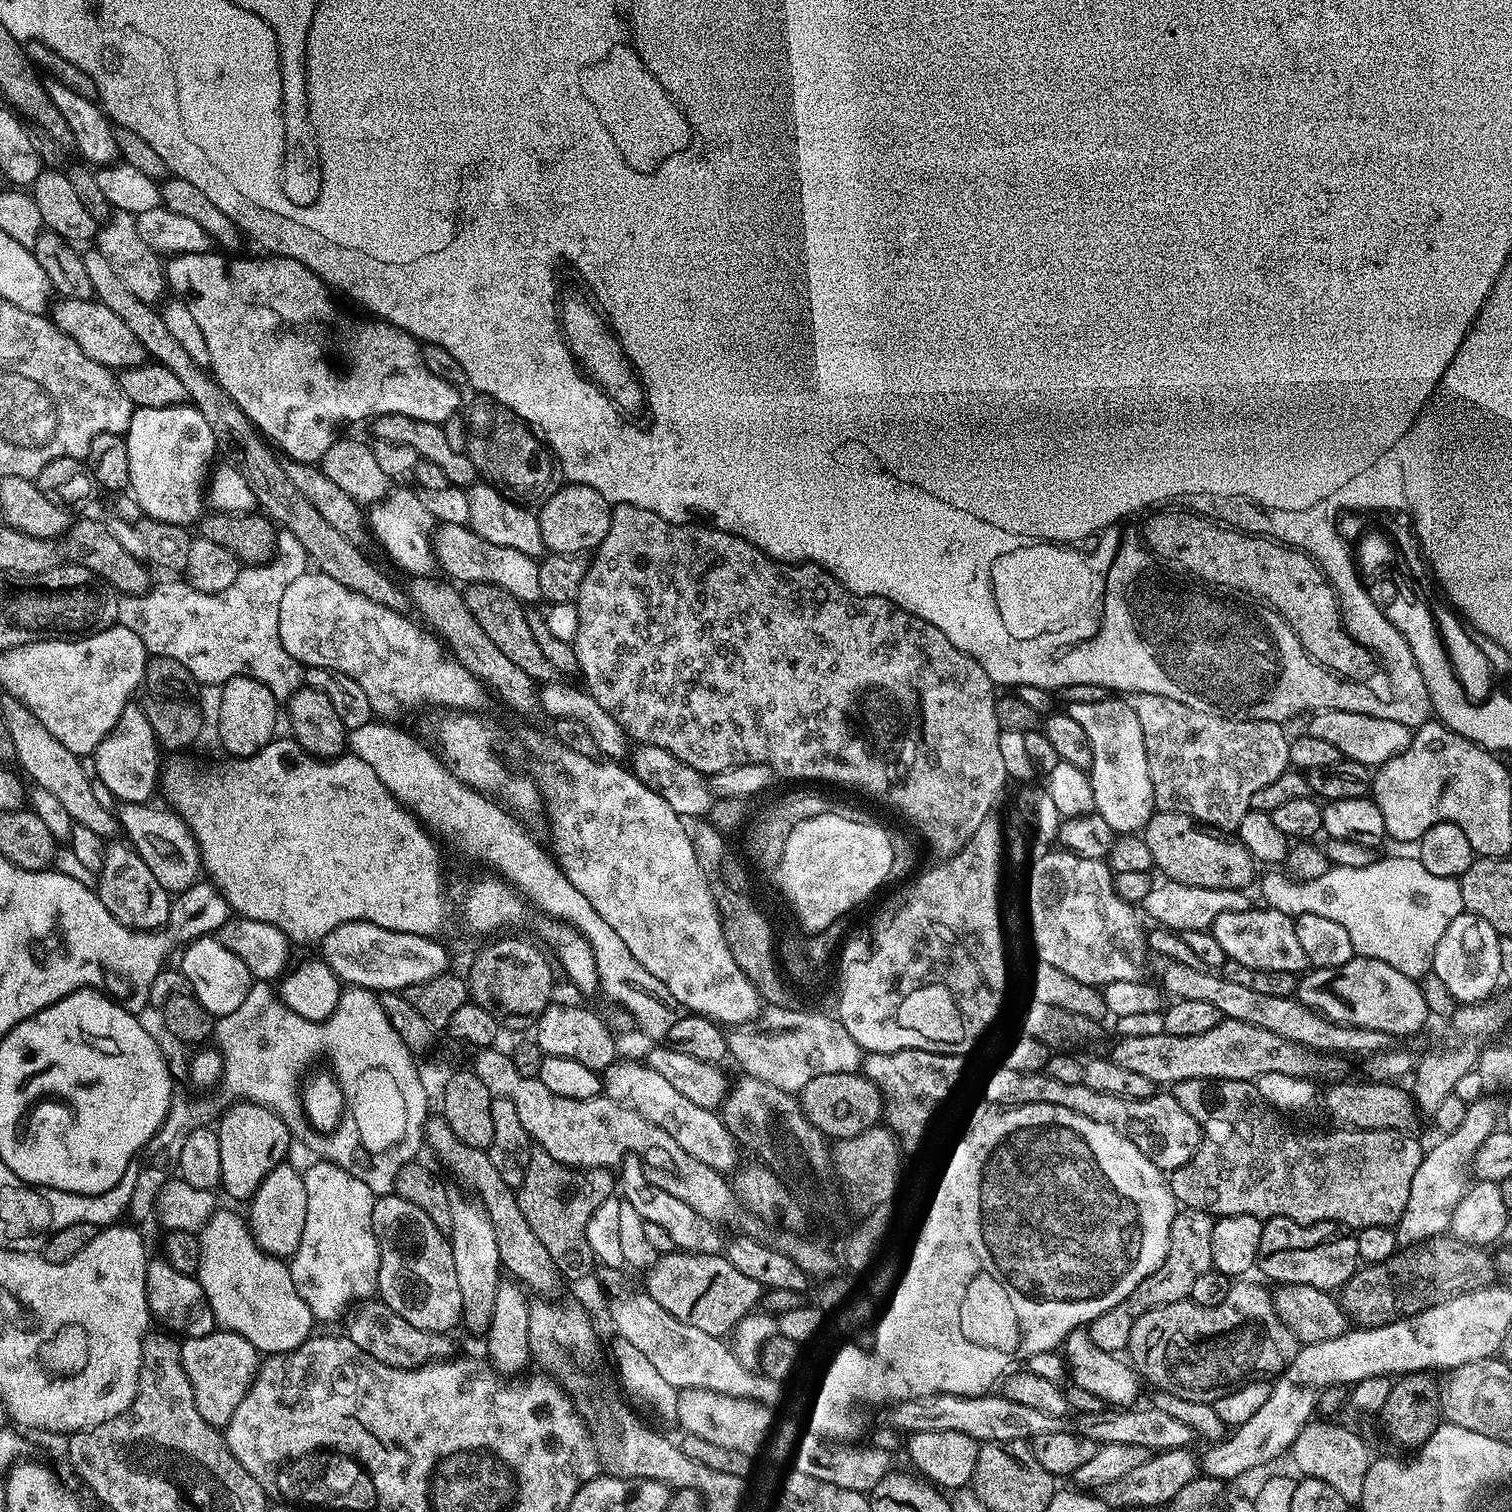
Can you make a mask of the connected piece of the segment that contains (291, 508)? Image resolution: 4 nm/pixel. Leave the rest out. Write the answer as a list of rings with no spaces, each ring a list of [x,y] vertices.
[[[90,248],[90,251],[83,253],[83,257],[83,265],[86,266],[86,274],[90,277],[93,295],[126,322],[127,328],[131,329],[131,333],[138,338],[147,355],[155,363],[166,366],[170,374],[174,374],[182,381],[182,386],[186,386],[188,391],[191,407],[196,408],[198,414],[206,418],[206,422],[210,422],[210,430],[214,430],[217,449],[221,453],[236,452],[235,463],[244,473],[246,482],[250,482],[250,490],[254,490],[259,511],[275,521],[283,531],[292,534],[305,548],[309,561],[319,571],[325,572],[336,582],[342,582],[347,588],[362,593],[374,602],[393,608],[396,612],[407,613],[410,608],[409,593],[405,589],[403,592],[386,573],[382,572],[363,552],[365,549],[361,545],[342,538],[342,534],[338,534],[338,530],[334,530],[334,526],[330,526],[330,522],[326,522],[326,518],[322,518],[322,514],[318,514],[318,510],[314,510],[314,506],[310,506],[310,502],[306,502],[306,498],[298,494],[294,482],[286,478],[281,457],[274,451],[273,445],[256,431],[250,418],[246,418],[244,411],[236,405],[234,398],[230,398],[230,394],[226,394],[226,390],[222,390],[216,379],[209,375],[202,365],[194,362],[190,354],[186,354],[183,346],[170,334],[163,315],[152,304],[134,298],[134,294],[123,285],[99,249]]]

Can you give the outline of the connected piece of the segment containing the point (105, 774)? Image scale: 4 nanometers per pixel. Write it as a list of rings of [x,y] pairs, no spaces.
[[[130,702],[122,710],[116,725],[102,738],[94,753],[95,779],[102,785],[103,791],[117,796],[118,801],[125,804],[148,804],[152,799],[152,791],[157,791],[158,781],[162,776],[161,749],[156,742],[156,735],[146,722],[146,714],[139,703]]]

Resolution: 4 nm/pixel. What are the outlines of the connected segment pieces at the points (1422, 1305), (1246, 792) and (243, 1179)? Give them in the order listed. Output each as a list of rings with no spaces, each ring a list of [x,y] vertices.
[[[1451,1234],[1415,1241],[1401,1247],[1394,1255],[1382,1262],[1357,1267],[1354,1275],[1339,1289],[1340,1309],[1351,1323],[1353,1320],[1353,1325],[1361,1328],[1377,1328],[1383,1324],[1392,1324],[1395,1320],[1402,1320],[1405,1316],[1417,1316],[1422,1310],[1430,1306],[1438,1306],[1450,1298],[1462,1295],[1463,1292],[1489,1287],[1494,1280],[1494,1268],[1489,1257],[1488,1260],[1484,1257],[1484,1253],[1481,1247],[1459,1240]]]
[[[1138,693],[1130,703],[1142,725],[1159,811],[1181,812],[1204,825],[1236,830],[1250,809],[1254,793],[1289,771],[1290,736],[1274,721],[1238,720],[1161,694]]]
[[[247,1102],[233,1104],[236,1105],[221,1118],[216,1128],[222,1157],[220,1188],[230,1199],[248,1202],[262,1186],[266,1176],[279,1164],[285,1163],[288,1143],[292,1144],[294,1139],[282,1118],[266,1106]]]

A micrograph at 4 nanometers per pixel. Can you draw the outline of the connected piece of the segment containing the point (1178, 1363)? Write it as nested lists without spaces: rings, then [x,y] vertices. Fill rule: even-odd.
[[[1236,1282],[1231,1285],[1226,1294],[1226,1298],[1222,1302],[1218,1302],[1218,1306],[1198,1306],[1193,1304],[1191,1299],[1182,1302],[1174,1302],[1170,1306],[1162,1306],[1150,1310],[1146,1314],[1142,1314],[1142,1318],[1138,1318],[1138,1322],[1134,1322],[1134,1330],[1130,1330],[1130,1342],[1128,1343],[1126,1352],[1130,1357],[1130,1364],[1143,1379],[1148,1379],[1153,1384],[1153,1389],[1163,1390],[1170,1393],[1171,1396],[1178,1398],[1186,1398],[1190,1402],[1202,1402],[1203,1404],[1214,1403],[1218,1398],[1222,1398],[1226,1394],[1230,1394],[1233,1386],[1239,1385],[1241,1382],[1247,1382],[1253,1378],[1275,1378],[1284,1371],[1286,1366],[1290,1366],[1290,1362],[1296,1357],[1302,1345],[1297,1340],[1289,1328],[1278,1318],[1276,1308],[1272,1305],[1272,1299],[1269,1293],[1264,1293],[1256,1284],[1240,1284],[1244,1282]]]

